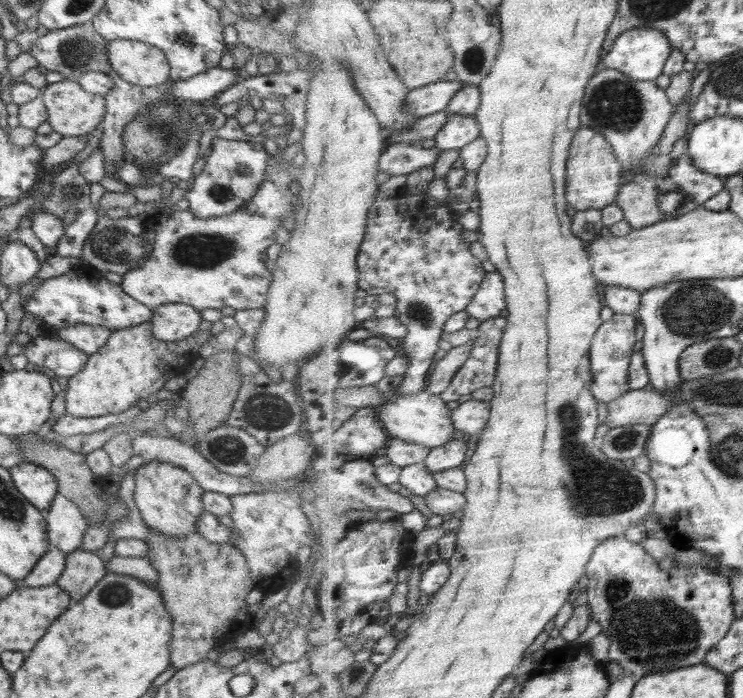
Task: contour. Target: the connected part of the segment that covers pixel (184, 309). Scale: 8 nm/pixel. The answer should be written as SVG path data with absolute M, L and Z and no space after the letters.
M168 303L153 309L151 329L158 340L176 342L199 330L200 311L184 303Z

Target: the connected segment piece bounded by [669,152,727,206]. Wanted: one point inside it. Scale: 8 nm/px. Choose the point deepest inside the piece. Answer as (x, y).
(701, 186)

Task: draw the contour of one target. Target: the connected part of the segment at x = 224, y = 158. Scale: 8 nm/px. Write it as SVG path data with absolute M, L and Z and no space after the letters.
M215 137L211 145L212 153L207 157L204 169L193 179L192 189L186 194L190 203L188 211L196 218L216 218L240 209L258 192L265 180L269 155L259 143Z

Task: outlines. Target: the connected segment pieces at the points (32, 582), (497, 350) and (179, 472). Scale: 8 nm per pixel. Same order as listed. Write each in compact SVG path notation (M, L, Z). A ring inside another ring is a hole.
M50 544L24 582L31 587L54 585L65 569L66 555Z
M499 316L482 323L476 339L472 358L458 372L450 389L441 398L446 402L458 401L464 396L473 396L482 388L493 387L499 375L503 338L509 325L509 318Z
M152 461L135 469L135 480L134 502L148 528L172 538L196 531L196 521L205 511L204 491L191 474L174 463Z

